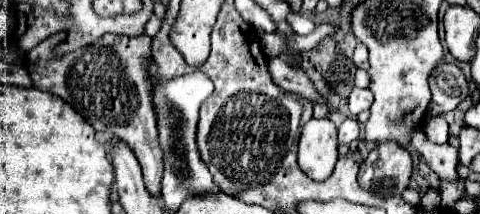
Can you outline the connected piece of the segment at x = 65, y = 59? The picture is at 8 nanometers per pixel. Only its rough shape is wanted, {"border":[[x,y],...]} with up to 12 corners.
{"border":[[104,35],[26,53],[40,91],[128,143],[160,195],[162,151],[144,59],[152,39]]}

